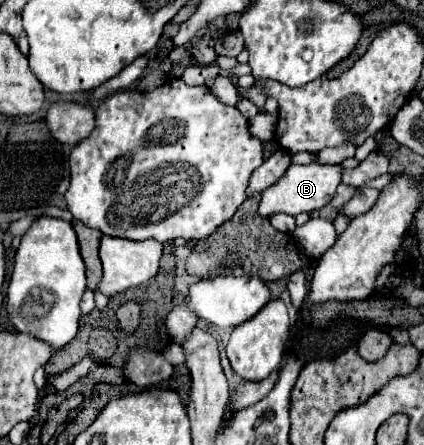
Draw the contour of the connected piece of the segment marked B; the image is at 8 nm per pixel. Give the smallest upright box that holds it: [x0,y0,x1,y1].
[258,164,342,218]

